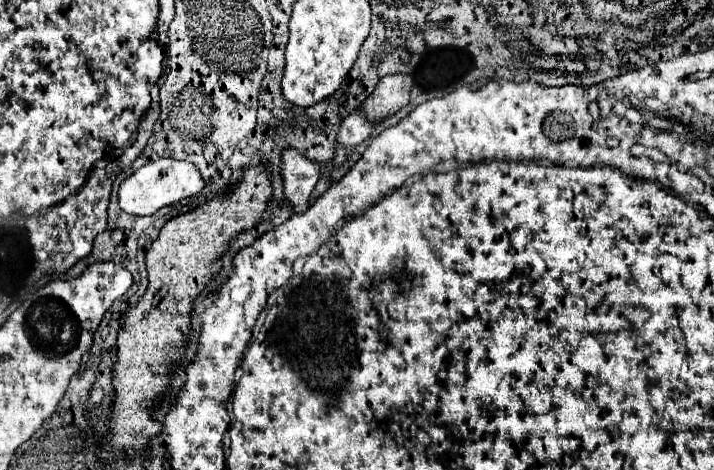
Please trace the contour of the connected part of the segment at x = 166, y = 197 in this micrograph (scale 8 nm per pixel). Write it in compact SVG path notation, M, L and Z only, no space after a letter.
M156 159L148 161L144 167L134 171L128 179L122 181L118 201L120 207L130 215L154 215L158 209L178 203L182 199L194 197L204 187L204 179L196 165L176 159Z

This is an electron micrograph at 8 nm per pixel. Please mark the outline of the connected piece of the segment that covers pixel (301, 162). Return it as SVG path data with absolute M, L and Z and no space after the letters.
M288 147L282 151L280 175L284 181L284 195L294 207L294 213L304 213L308 209L308 197L318 183L320 165Z

